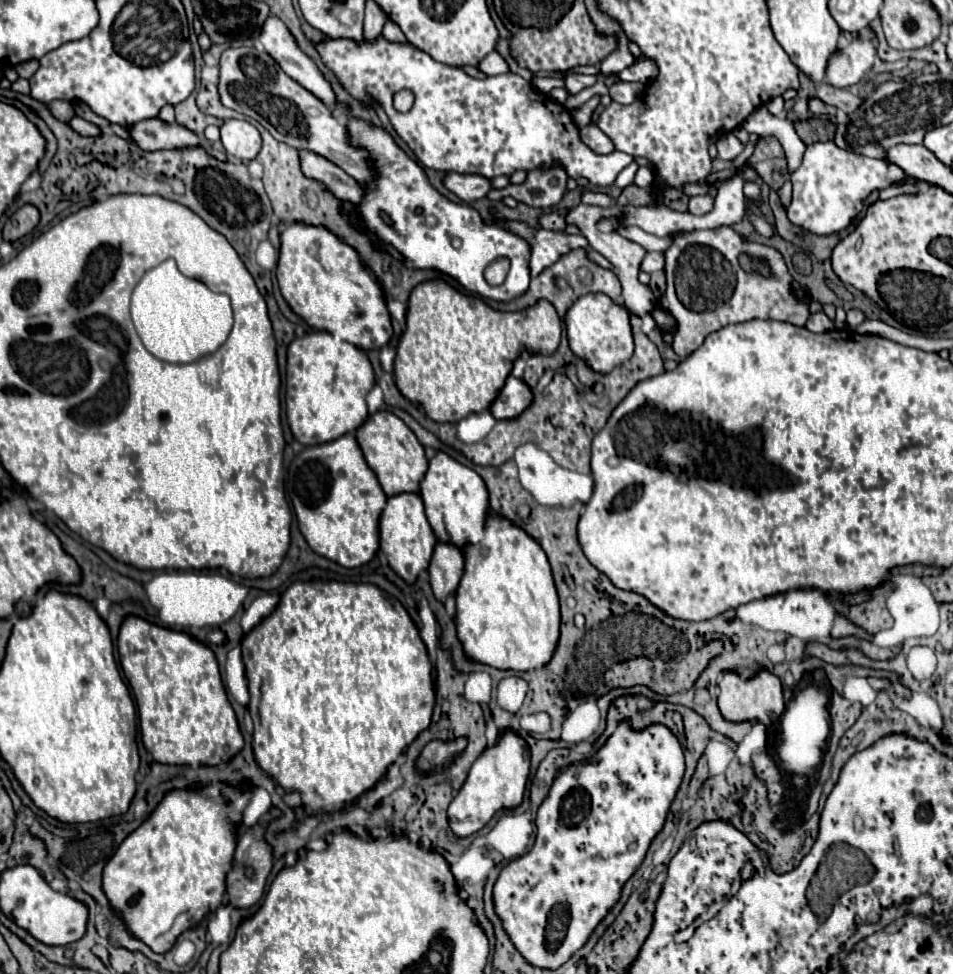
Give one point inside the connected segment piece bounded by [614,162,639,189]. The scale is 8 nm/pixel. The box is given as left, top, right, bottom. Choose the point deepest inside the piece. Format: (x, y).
(625, 178)

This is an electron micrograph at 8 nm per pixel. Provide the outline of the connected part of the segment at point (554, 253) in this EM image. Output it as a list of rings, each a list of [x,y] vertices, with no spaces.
[[[505,222],[499,224],[511,232],[515,232],[517,236],[525,238],[531,244],[531,274],[539,276],[545,268],[553,266],[559,256],[567,254],[569,250],[575,248],[583,248],[589,250],[589,242],[587,238],[579,232],[579,234],[565,234],[565,232],[555,232],[555,230],[535,230],[523,222]]]

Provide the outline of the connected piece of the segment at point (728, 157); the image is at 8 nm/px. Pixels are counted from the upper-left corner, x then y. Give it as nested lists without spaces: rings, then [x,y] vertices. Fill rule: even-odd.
[[[725,134],[717,140],[717,150],[719,150],[719,158],[725,162],[733,162],[737,154],[741,154],[745,148],[745,144],[741,144],[733,134]]]

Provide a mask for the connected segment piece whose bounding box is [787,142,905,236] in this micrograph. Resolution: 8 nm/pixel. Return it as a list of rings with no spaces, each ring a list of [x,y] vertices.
[[[833,142],[809,144],[801,166],[791,174],[793,202],[787,208],[787,216],[793,224],[813,234],[835,234],[857,218],[863,208],[863,200],[873,190],[883,190],[901,178],[905,178],[903,172],[883,160],[857,156],[849,150],[837,148]]]

